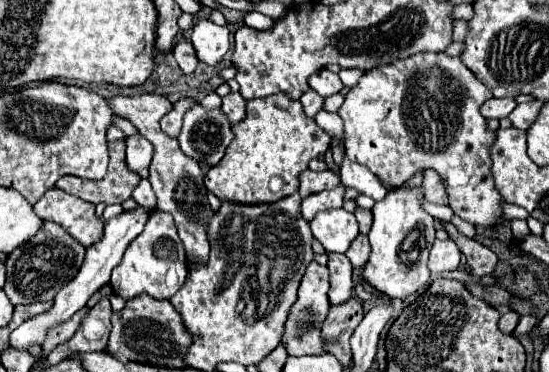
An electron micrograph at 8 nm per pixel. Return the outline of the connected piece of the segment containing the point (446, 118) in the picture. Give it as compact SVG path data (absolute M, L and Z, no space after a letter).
M444 52L414 54L408 60L368 70L362 74L360 82L350 88L338 110L344 120L346 156L366 166L390 188L402 186L414 176L416 170L434 168L448 188L450 208L456 216L474 226L494 226L500 220L502 196L494 188L490 172L490 146L494 142L494 132L486 128L486 120L480 114L480 106L490 98L492 94L486 84L474 78L474 72L468 70L462 60Z

